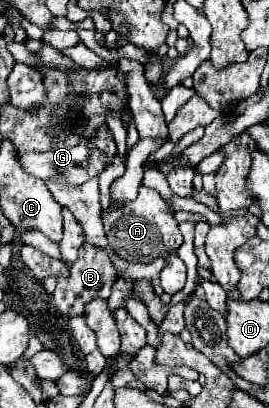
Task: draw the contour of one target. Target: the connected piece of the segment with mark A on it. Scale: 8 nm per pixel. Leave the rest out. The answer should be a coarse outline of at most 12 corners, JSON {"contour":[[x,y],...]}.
{"contour":[[160,194],[110,204],[110,248],[130,262],[164,258],[182,244]]}

